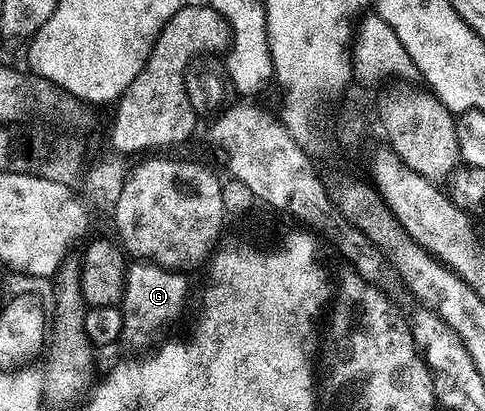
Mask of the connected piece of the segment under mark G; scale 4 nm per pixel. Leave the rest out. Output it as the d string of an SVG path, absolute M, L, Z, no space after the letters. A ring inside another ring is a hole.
M134 264L129 267L122 309L125 335L131 338L132 334L134 345L155 347L165 337L164 329L179 320L188 302L188 282L184 278L187 277L181 271L169 270L167 266Z

